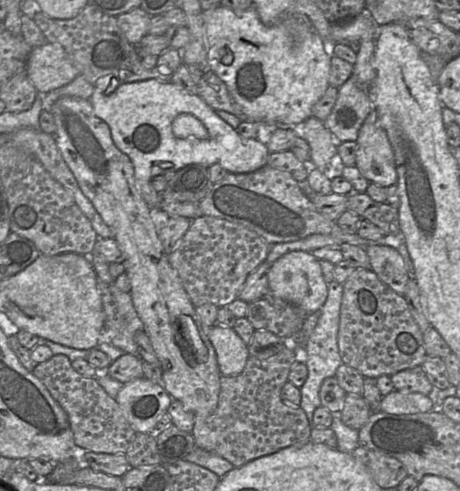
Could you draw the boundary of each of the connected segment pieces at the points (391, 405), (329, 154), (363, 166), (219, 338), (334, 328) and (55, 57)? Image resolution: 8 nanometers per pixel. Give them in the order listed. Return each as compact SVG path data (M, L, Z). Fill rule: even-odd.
M394 390L383 396L381 410L389 414L405 415L433 411L434 403L429 395L402 393Z
M312 115L294 126L294 130L297 137L306 140L310 146L310 167L316 167L330 178L329 164L341 142L337 141L334 134L325 127L324 121Z
M372 110L362 124L357 142L356 167L370 183L389 187L397 183L397 171L392 146L386 131L379 125L377 113Z
M214 325L207 336L212 343L219 370L223 376L236 376L246 366L249 358L248 346L233 328Z
M333 281L327 285L327 289L327 298L321 308L318 322L305 343L305 347L302 347L301 361L305 363L308 368L308 376L305 383L300 388L300 407L305 411L308 422L311 425L314 411L321 406L319 392L324 379L335 376L337 368L343 363L338 349L338 330L343 285Z
M55 43L33 48L26 73L38 93L49 93L61 88L79 75L63 47Z

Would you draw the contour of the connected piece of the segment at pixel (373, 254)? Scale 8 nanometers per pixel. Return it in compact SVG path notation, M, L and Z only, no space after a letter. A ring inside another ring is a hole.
M369 244L365 251L370 269L394 292L404 296L410 275L397 249L385 244Z

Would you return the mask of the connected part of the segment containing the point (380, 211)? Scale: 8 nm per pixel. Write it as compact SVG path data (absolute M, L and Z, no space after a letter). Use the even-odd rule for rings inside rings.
M352 192L347 196L347 210L379 227L386 237L400 237L398 210L387 202L373 201L366 193Z

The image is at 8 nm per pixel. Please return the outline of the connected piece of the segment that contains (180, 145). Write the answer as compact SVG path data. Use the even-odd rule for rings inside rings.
M113 76L101 77L94 84L90 101L96 116L110 127L112 140L117 148L130 158L136 187L149 209L160 208L161 202L161 195L152 187L151 179L164 175L169 170L178 171L189 164L209 167L217 163L229 173L242 174L267 165L270 154L267 146L258 139L239 135L198 94L190 94L179 85L157 79L120 82L112 93L105 94L111 78ZM185 113L192 114L203 122L209 133L207 139L174 136L172 123L178 115Z

